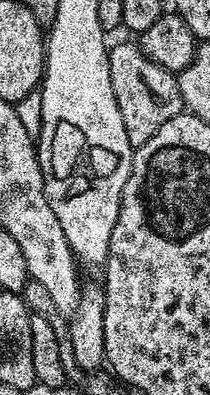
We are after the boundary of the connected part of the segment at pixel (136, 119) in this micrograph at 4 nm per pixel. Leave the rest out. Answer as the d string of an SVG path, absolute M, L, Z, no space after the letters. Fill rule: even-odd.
M118 43L115 47L113 44L109 48L106 73L112 81L116 105L120 105L120 117L124 117L124 133L128 133L131 148L137 149L153 137L164 121L172 121L172 117L183 114L184 104L177 74L156 65L141 47L130 43Z

